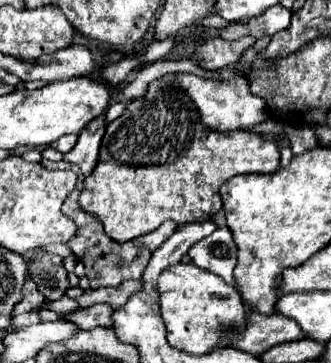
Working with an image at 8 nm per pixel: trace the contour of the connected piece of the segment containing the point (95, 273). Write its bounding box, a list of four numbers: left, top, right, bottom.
[62,182,178,288]

